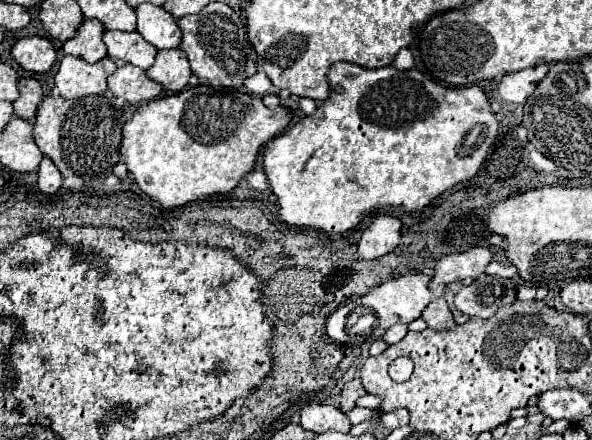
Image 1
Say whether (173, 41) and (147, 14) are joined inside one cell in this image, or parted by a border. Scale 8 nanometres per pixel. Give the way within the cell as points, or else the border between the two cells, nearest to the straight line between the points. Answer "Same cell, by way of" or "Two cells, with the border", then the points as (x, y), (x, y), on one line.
Same cell, by way of (160, 41), (154, 21)

